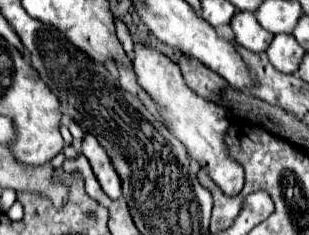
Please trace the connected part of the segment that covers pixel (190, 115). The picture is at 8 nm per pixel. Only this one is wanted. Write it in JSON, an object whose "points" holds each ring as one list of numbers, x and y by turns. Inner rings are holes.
{"points":[[135,45,133,67,137,73,139,85,165,109,165,117,169,121,167,129,173,131,177,139,187,147,189,157,195,159,197,165,207,171,207,175,221,187,225,195,237,195,243,189,245,173,243,173,243,167,227,151,225,135,227,135,227,129,231,127,227,109,215,103,207,103,203,97,195,95,195,91,187,87,179,71,179,65,155,49]]}

